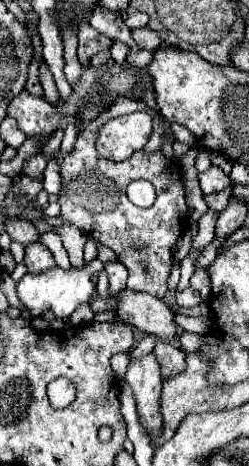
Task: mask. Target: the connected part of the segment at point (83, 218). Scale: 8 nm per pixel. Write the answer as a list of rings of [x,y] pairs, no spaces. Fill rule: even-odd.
[[[119,97],[108,111],[101,113],[84,131],[80,131],[72,151],[58,149],[56,153],[52,153],[52,159],[58,163],[62,177],[58,217],[92,235],[116,255],[122,255],[120,261],[130,271],[126,289],[150,293],[158,299],[162,299],[168,291],[166,281],[172,269],[172,247],[188,225],[188,205],[184,197],[182,171],[178,163],[164,155],[162,145],[166,141],[174,143],[174,135],[170,125],[160,117],[158,111],[150,109],[143,101]],[[136,111],[146,111],[154,117],[154,131],[146,147],[120,163],[100,157],[96,151],[96,137],[100,128],[110,119]],[[136,179],[146,179],[156,189],[156,203],[150,209],[140,209],[128,201],[126,187]],[[134,245],[146,245],[146,249],[130,251]]]

